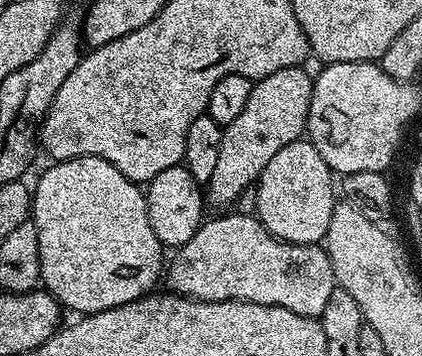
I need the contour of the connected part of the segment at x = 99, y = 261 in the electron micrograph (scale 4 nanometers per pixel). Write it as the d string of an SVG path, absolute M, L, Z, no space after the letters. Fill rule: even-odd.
M76 156L50 165L31 188L31 219L35 230L39 230L39 266L44 291L51 293L62 309L77 312L73 314L111 310L152 293L153 283L163 276L163 249L159 238L155 238L155 230L151 230L151 218L147 218L142 185L119 174L111 162L94 156Z

